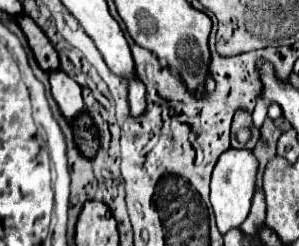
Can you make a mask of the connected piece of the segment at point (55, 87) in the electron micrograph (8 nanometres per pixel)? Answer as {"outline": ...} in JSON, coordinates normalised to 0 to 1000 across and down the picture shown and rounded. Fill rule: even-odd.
{"outline":[[[174,289],[167,346],[174,346],[174,394],[194,419],[201,459],[234,500],[274,451],[274,435],[281,435],[274,362],[214,289]]]}

